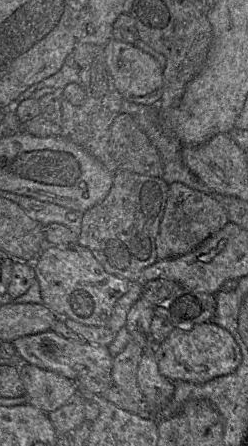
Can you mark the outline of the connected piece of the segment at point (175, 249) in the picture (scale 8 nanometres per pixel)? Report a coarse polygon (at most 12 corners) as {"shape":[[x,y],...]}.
{"shape":[[168,185],[157,260],[193,252],[227,222],[211,195]]}

